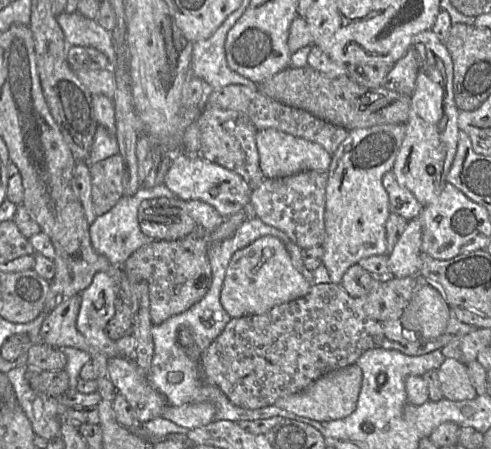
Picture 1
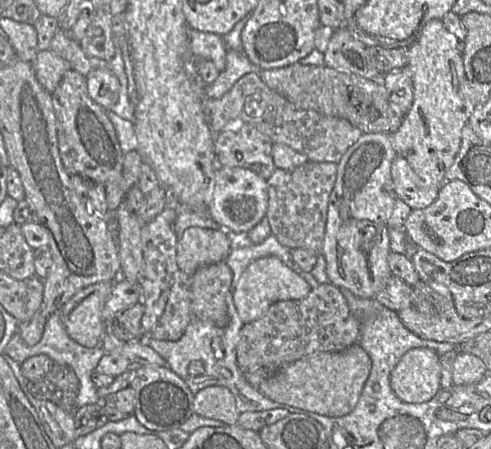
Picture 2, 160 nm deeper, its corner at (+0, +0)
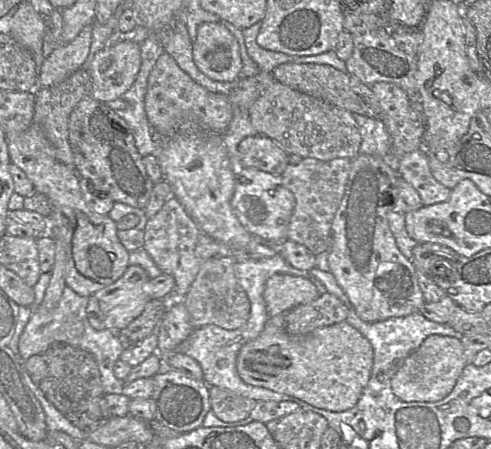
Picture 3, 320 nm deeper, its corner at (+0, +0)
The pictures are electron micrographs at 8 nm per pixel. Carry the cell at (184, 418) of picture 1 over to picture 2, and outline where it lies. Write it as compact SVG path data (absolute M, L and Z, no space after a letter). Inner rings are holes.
M208 386L194 394L193 413L205 418L219 420L226 426L237 424L240 415L233 394L223 386Z

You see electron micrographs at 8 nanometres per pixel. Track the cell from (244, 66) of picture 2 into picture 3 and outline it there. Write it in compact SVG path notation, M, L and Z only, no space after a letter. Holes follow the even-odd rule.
M258 22L246 29L242 29L248 55L258 65L260 71L271 72L275 67L283 63L293 62L294 56L270 51L259 46L257 36L260 28L261 22Z

